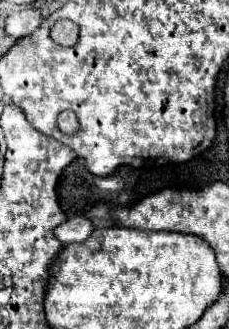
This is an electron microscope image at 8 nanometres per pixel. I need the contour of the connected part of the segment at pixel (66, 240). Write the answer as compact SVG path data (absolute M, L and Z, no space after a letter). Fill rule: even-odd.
M73 216L63 224L59 224L53 234L61 244L73 244L73 242L83 242L91 232L93 232L91 220L87 220L85 216Z

